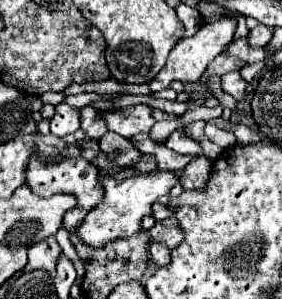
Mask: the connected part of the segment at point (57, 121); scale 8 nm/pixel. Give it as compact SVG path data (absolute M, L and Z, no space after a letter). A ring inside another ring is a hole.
M66 102L56 106L56 114L50 120L50 132L56 136L66 136L80 128L80 110L68 106Z

